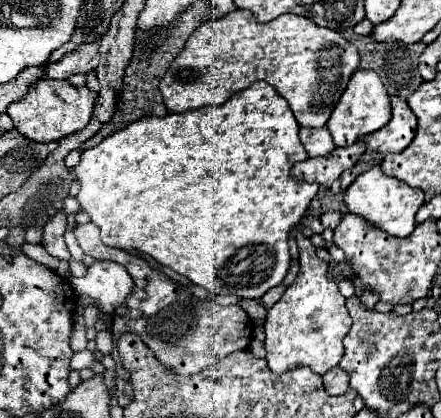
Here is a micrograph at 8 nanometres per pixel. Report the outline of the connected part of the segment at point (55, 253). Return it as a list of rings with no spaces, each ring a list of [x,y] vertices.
[[[60,211],[60,215],[54,215],[48,221],[48,225],[44,227],[42,245],[52,257],[70,261],[70,253],[68,253],[66,243],[64,243],[64,231],[66,231],[66,213]]]

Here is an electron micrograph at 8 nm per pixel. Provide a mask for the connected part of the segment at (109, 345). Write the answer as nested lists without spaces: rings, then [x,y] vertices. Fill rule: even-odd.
[[[100,331],[96,337],[96,347],[102,355],[110,355],[114,349],[114,337],[110,331]]]

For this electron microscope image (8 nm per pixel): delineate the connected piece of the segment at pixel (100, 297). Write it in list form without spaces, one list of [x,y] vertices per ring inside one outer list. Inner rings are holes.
[[[96,261],[88,273],[80,279],[70,279],[76,293],[88,293],[102,313],[112,315],[134,289],[134,281],[128,271],[112,261]]]

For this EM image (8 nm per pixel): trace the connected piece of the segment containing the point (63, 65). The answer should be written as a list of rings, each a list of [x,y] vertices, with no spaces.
[[[90,43],[84,47],[78,47],[76,51],[64,55],[60,61],[46,63],[44,75],[38,79],[68,79],[74,73],[88,73],[90,69],[98,67],[98,43]]]

